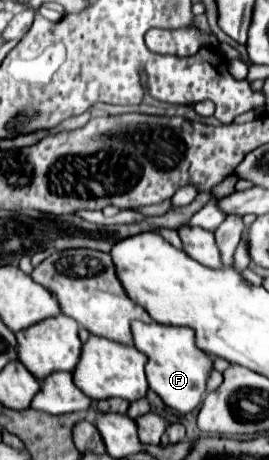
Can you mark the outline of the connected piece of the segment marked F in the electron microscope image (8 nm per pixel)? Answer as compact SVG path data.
M132 322L132 336L134 346L148 356L146 366L148 384L162 398L162 402L180 414L188 414L196 406L200 406L206 394L206 382L214 368L214 360L196 346L194 330L180 326L166 326L158 322L152 324Z

